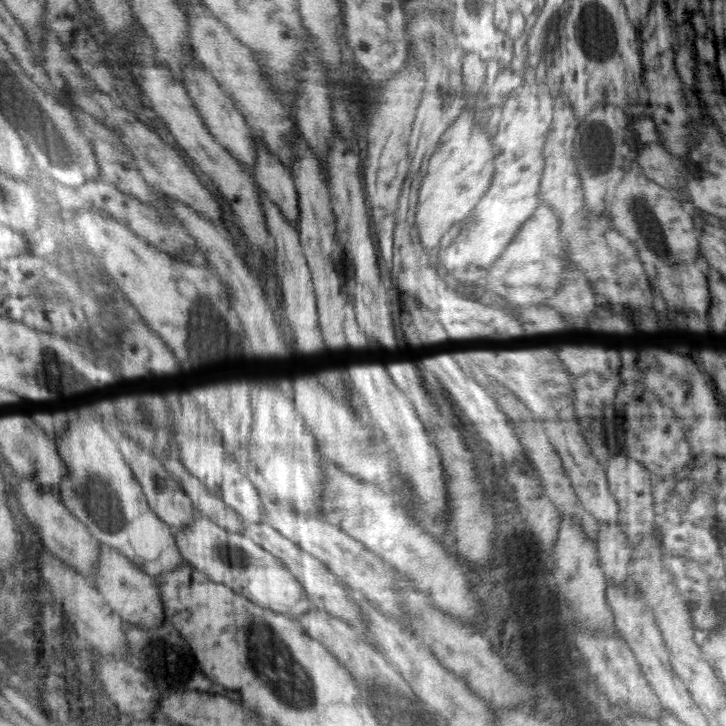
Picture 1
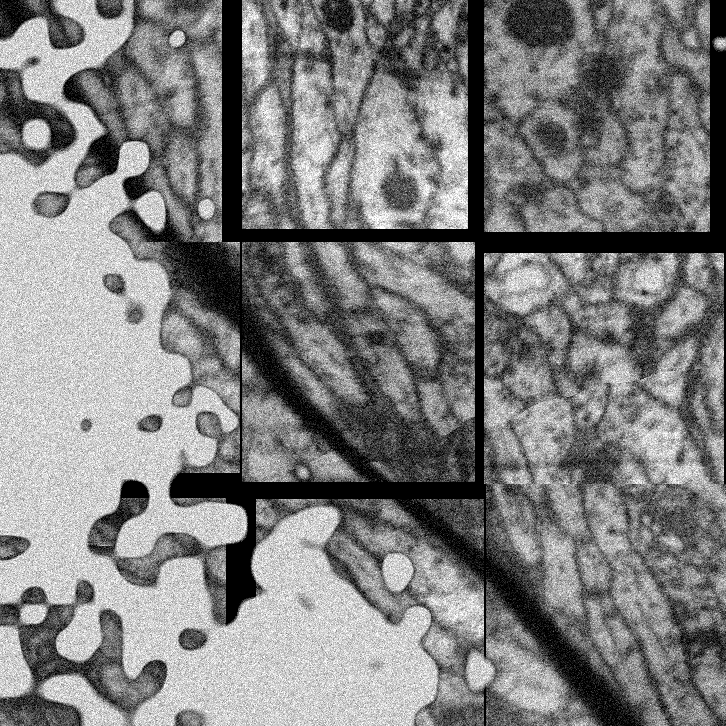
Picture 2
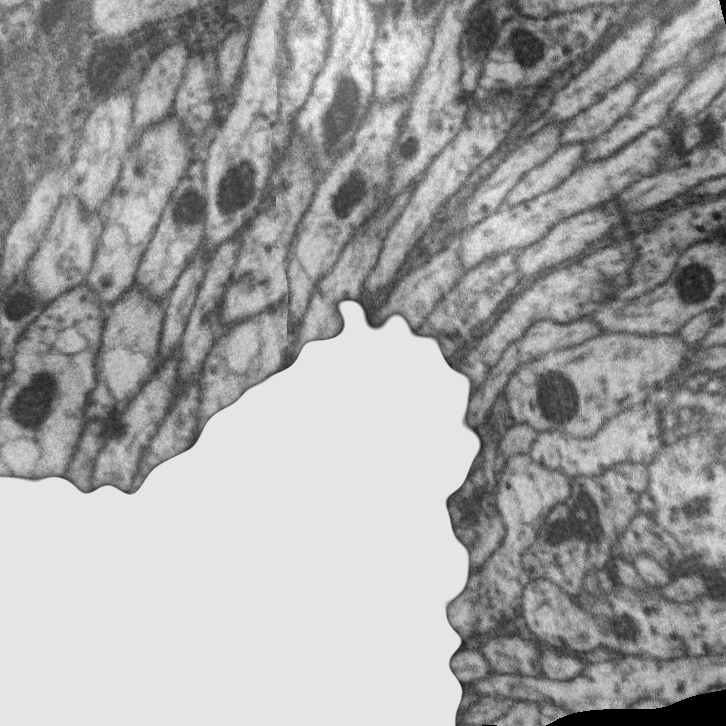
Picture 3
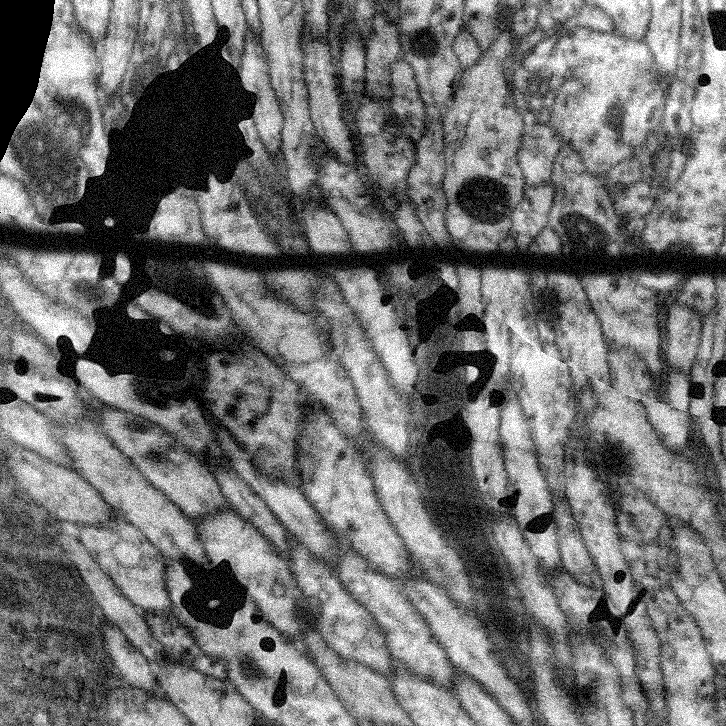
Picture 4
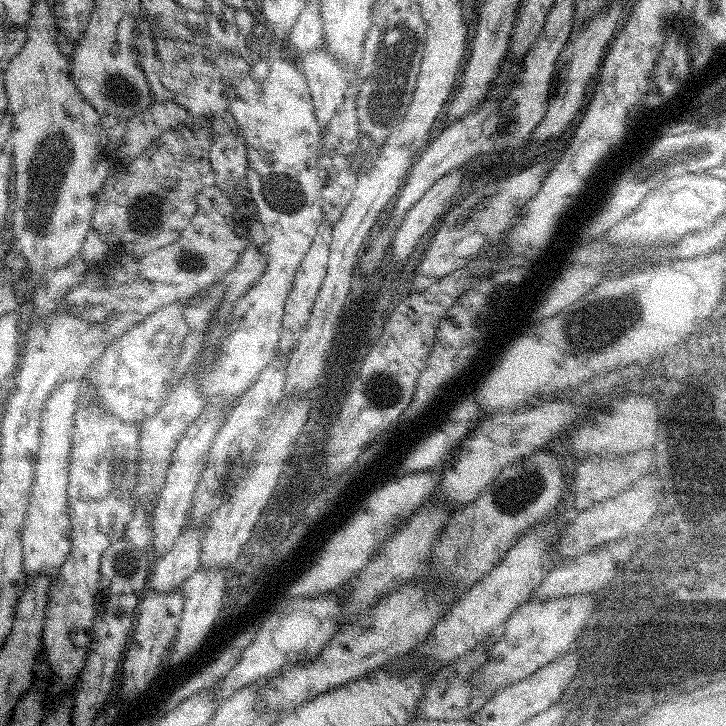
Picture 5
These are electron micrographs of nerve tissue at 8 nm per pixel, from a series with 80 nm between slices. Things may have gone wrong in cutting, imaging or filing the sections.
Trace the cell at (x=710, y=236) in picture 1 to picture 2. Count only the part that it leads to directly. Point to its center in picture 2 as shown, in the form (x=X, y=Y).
(x=698, y=270)

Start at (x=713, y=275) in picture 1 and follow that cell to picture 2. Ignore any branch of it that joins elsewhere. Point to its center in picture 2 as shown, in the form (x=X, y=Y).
(x=680, y=315)

